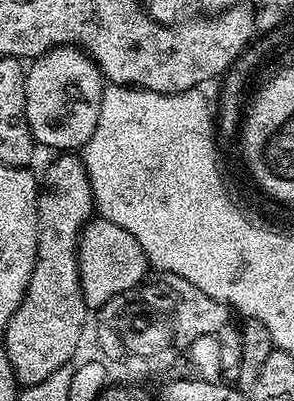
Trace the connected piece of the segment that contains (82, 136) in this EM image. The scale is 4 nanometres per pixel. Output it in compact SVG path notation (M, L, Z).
M62 45L34 60L25 77L25 112L34 142L54 151L84 148L98 124L104 88L104 76L80 48Z

